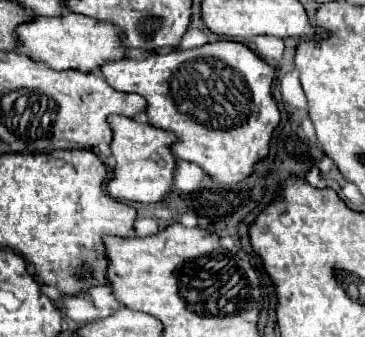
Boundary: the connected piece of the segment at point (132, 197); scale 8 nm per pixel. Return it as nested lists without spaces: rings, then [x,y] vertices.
[[[112,115],[108,117],[114,139],[112,139],[112,155],[116,159],[114,177],[108,181],[108,193],[118,201],[132,201],[132,203],[158,203],[170,191],[174,183],[174,169],[176,159],[170,151],[174,145],[174,135],[170,131],[162,131],[148,123],[138,123],[128,117]]]

